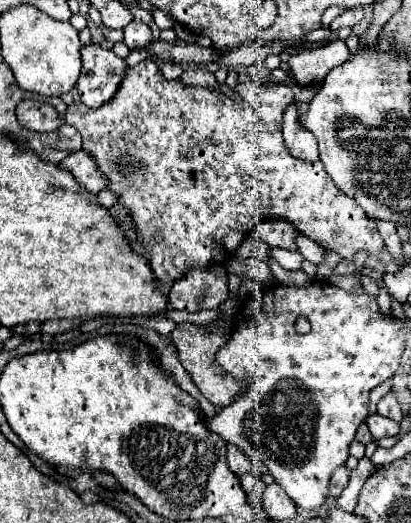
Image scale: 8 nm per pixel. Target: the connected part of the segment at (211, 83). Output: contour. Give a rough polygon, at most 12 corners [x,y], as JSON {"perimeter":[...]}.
{"perimeter":[[189,67],[181,79],[185,85],[217,87],[211,71],[201,67]]}

